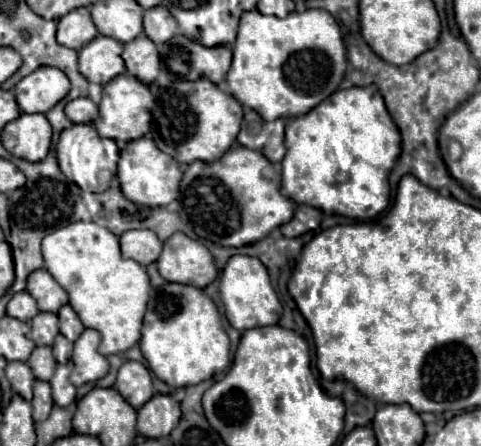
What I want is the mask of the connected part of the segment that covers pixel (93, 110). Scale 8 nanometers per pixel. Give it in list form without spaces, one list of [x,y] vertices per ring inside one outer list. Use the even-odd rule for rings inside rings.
[[[88,97],[68,101],[66,103],[66,117],[72,123],[92,123],[98,117],[98,105]]]

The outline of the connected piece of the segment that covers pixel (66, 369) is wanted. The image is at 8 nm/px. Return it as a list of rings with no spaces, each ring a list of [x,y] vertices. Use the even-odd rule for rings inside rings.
[[[72,363],[58,365],[54,377],[50,379],[52,397],[58,407],[68,407],[76,399],[76,387],[70,383],[70,373],[72,373]]]

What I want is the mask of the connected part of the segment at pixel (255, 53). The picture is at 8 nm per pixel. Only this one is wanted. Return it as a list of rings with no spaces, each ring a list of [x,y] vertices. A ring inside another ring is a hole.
[[[308,9],[304,13],[290,13],[288,17],[266,17],[262,13],[246,11],[240,17],[238,39],[234,45],[234,61],[226,75],[230,93],[246,107],[254,109],[264,121],[298,117],[314,109],[320,101],[324,101],[330,93],[334,93],[346,73],[348,59],[346,47],[342,41],[342,33],[338,23],[324,9]]]

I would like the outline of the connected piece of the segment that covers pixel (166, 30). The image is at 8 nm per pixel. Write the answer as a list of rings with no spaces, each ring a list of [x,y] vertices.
[[[158,5],[154,9],[144,11],[144,33],[156,45],[170,41],[170,37],[174,37],[176,29],[178,29],[178,25],[164,5]]]

